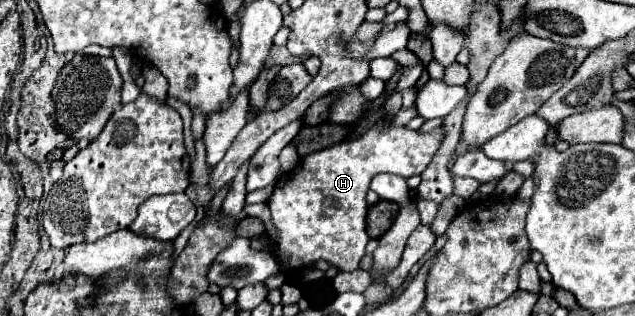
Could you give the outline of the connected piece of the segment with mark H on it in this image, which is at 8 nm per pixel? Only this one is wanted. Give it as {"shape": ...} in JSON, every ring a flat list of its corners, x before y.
{"shape":[[379,120,357,138,343,140,301,158,295,170,281,176,269,198,271,218,279,230,275,258,283,252,291,256,293,268,307,268,319,258,331,262,341,272,357,270,369,242,367,236,367,192,373,176,381,172,411,178,421,174,445,138,443,126,431,132,409,130,393,122]]}

